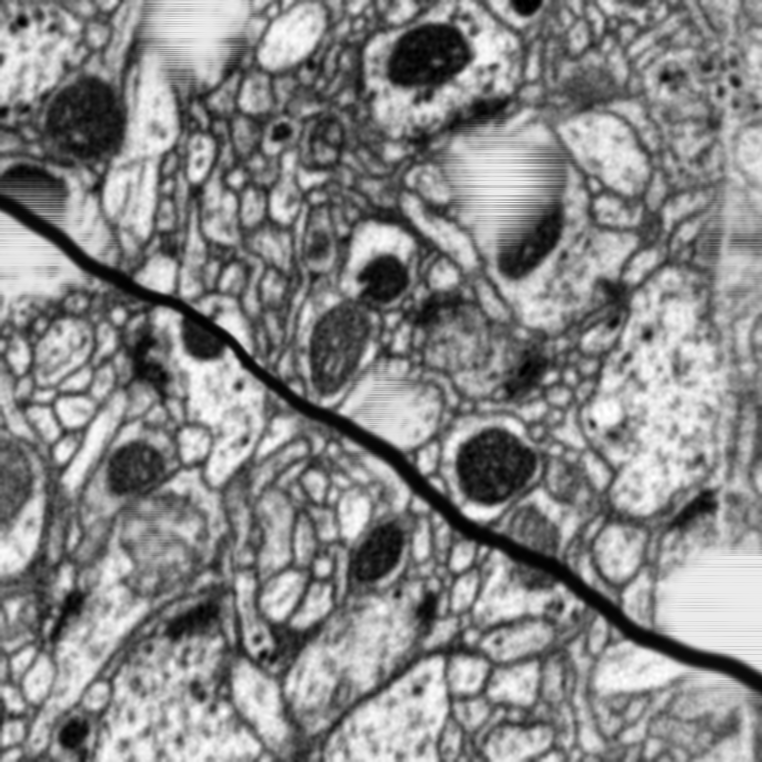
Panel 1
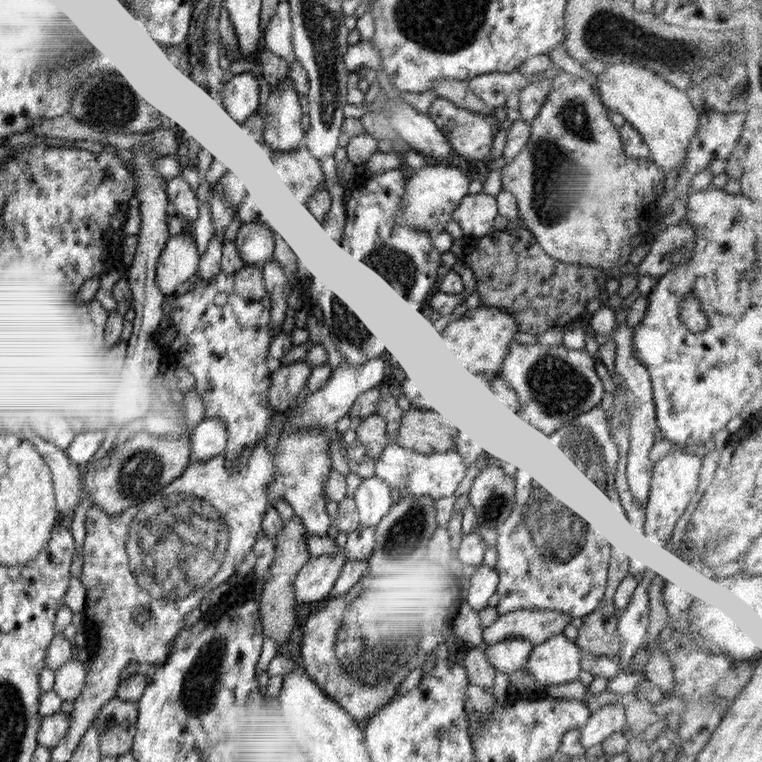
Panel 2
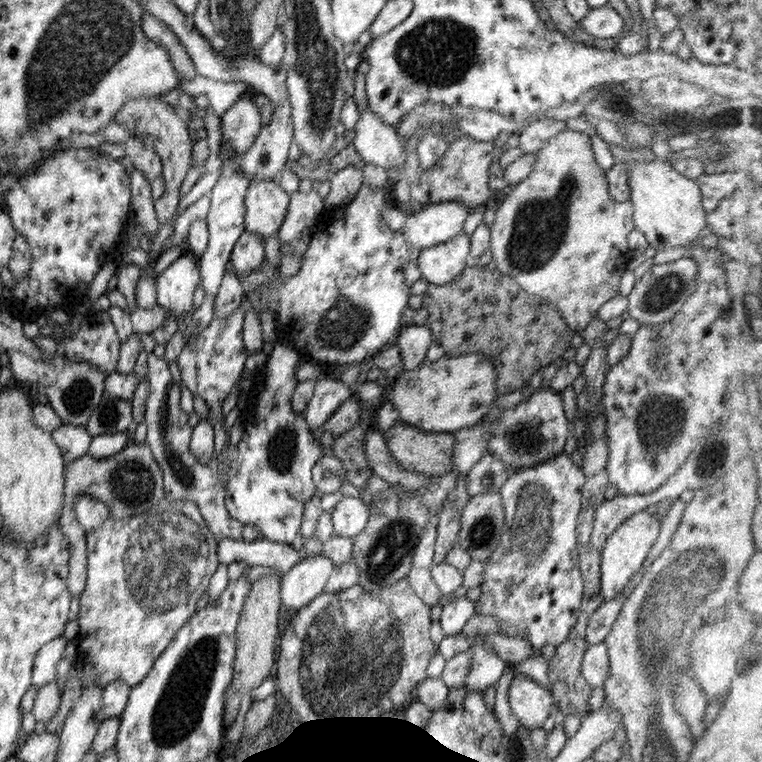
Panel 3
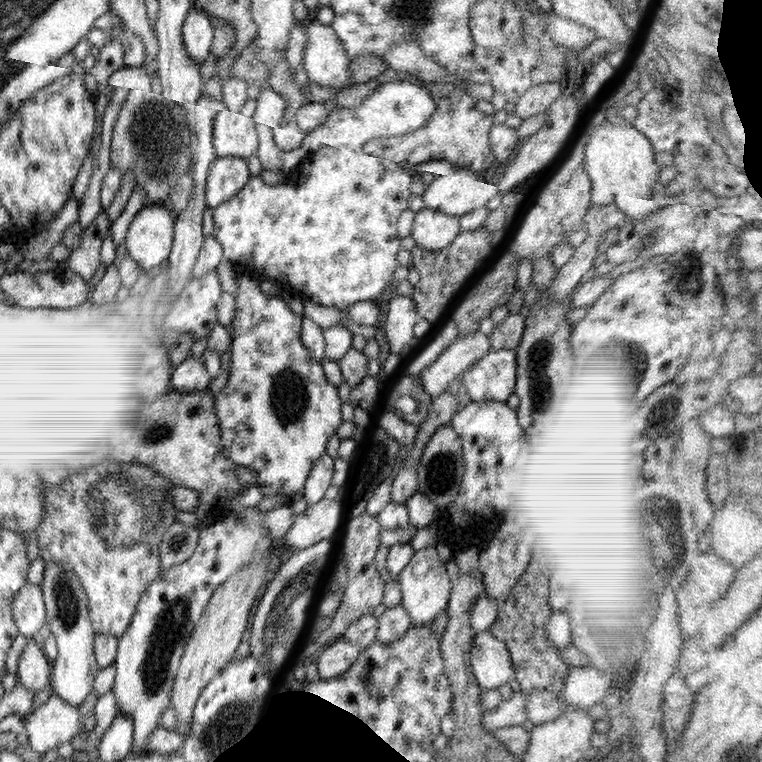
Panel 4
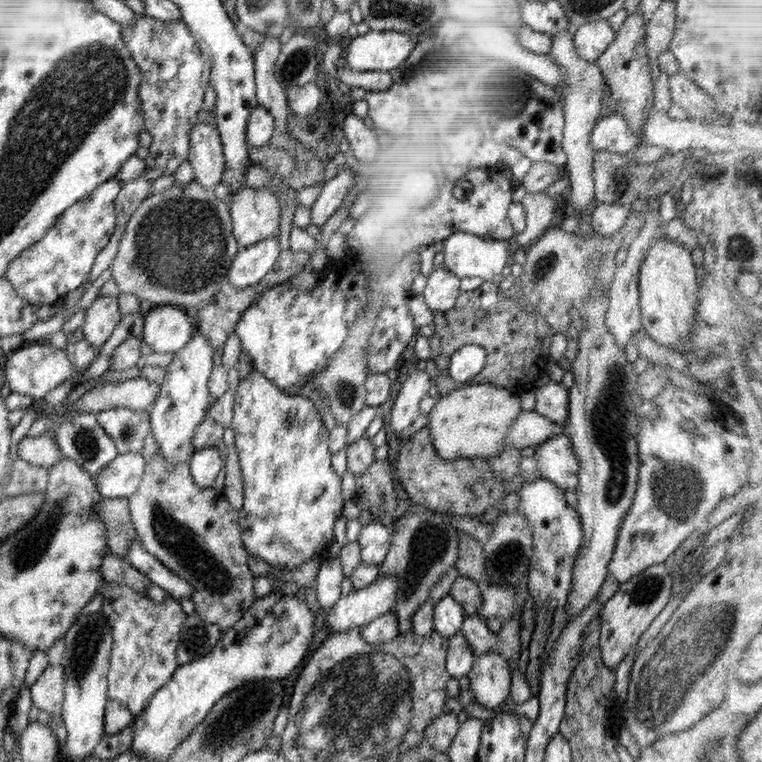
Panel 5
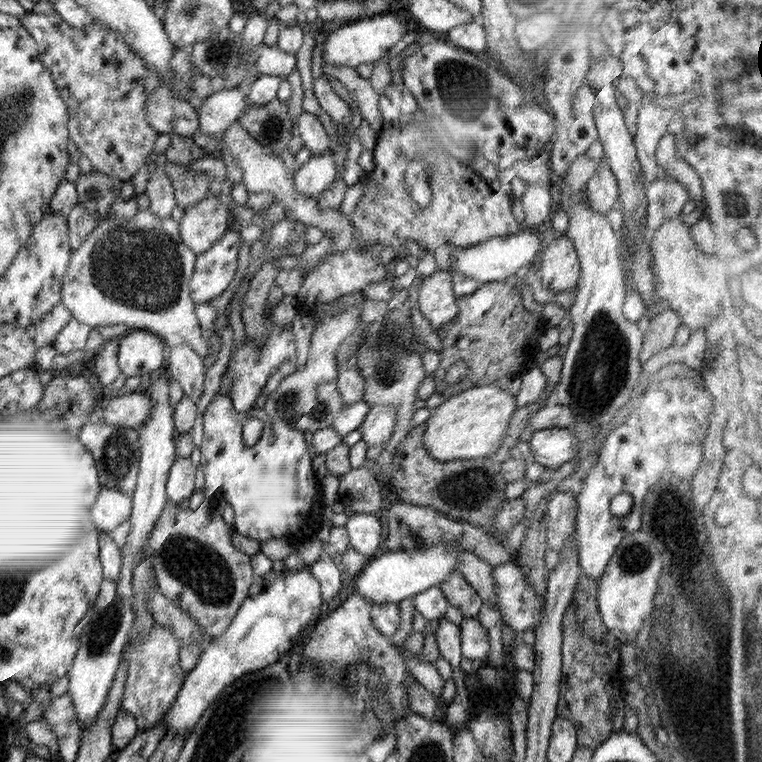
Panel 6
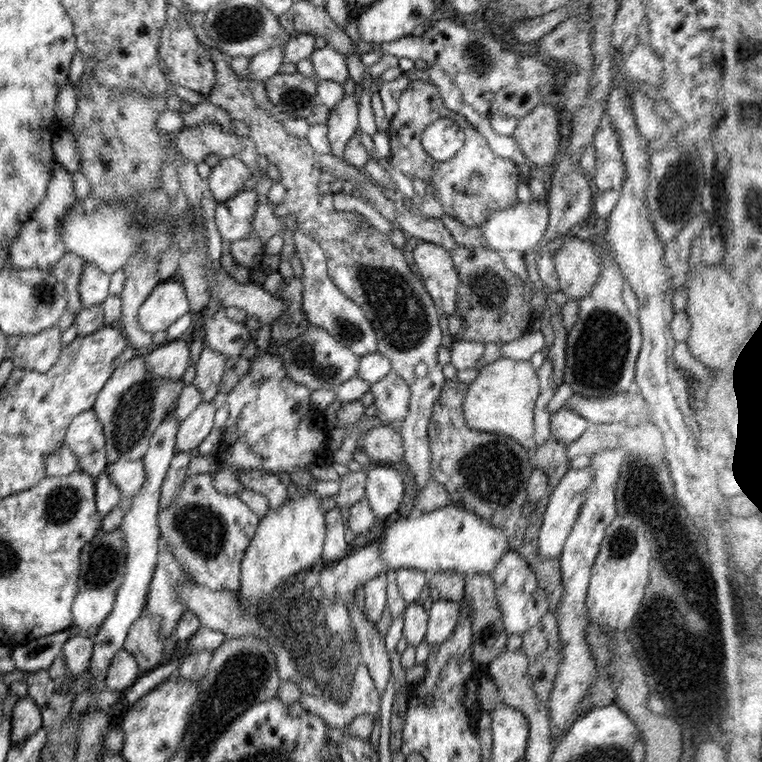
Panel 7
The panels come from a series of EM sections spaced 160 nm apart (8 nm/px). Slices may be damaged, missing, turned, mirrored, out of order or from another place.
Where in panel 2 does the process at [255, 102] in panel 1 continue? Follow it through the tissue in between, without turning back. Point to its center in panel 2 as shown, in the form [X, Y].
[278, 37]

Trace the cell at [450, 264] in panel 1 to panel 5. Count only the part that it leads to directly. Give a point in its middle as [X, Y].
[443, 287]

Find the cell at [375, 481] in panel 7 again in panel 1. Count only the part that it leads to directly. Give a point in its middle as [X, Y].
[355, 508]

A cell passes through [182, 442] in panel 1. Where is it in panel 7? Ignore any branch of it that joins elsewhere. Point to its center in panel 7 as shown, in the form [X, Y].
[196, 427]

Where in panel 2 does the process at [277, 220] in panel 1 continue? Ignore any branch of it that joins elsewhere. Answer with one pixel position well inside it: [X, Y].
[320, 32]

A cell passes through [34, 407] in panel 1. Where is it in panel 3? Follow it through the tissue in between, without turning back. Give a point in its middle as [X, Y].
[75, 442]

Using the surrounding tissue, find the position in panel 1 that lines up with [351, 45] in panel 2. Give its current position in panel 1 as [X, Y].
[323, 96]

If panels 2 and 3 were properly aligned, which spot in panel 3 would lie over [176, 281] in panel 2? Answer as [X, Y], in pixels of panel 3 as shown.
[179, 295]

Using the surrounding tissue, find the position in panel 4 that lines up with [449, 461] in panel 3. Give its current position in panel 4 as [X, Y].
[405, 401]

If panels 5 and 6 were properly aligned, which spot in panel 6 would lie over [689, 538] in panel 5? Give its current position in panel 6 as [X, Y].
[668, 496]

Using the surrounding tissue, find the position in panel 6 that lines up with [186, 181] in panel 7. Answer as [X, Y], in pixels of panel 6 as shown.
[162, 229]

